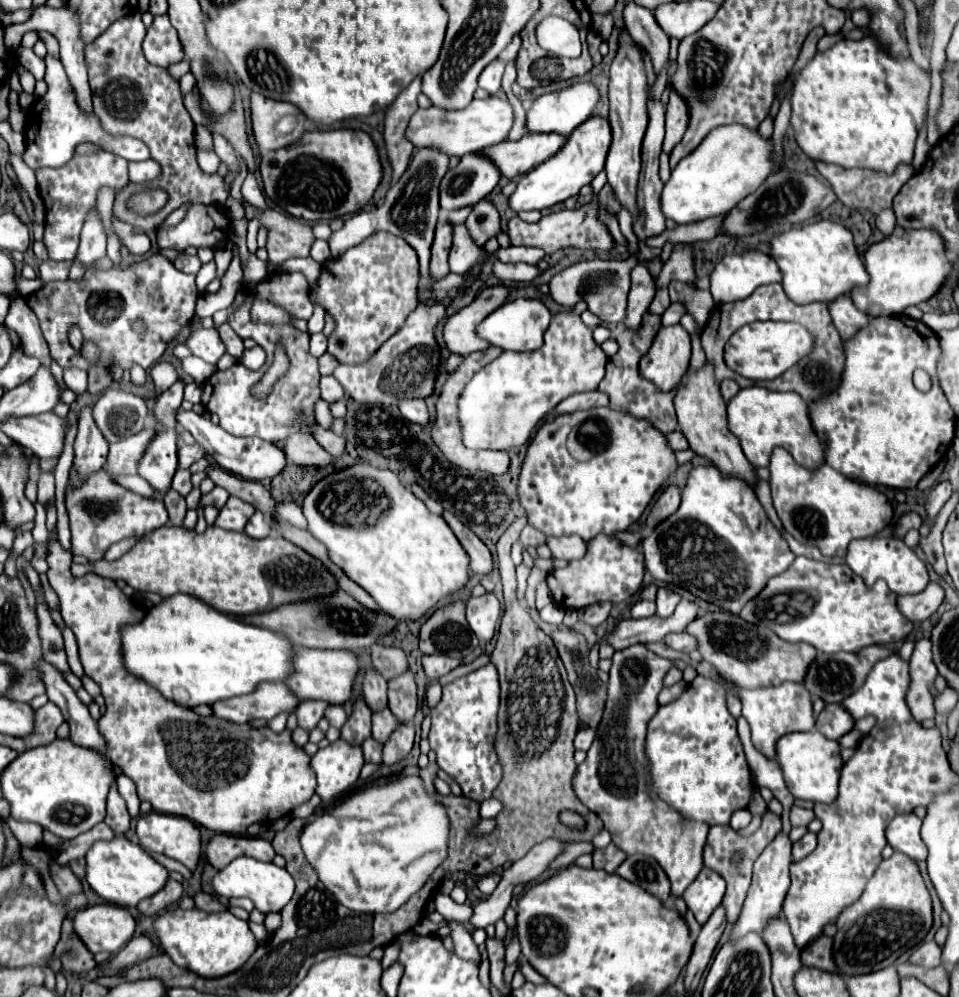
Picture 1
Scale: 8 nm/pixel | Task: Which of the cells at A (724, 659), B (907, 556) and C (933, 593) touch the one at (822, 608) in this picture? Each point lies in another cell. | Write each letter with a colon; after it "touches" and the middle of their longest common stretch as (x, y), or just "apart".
A: touches (778, 634)
B: touches (868, 584)
C: touches (902, 612)

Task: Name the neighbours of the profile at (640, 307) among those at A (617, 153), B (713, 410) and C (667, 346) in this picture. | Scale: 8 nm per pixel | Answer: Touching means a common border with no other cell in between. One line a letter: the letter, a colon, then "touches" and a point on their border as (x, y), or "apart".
A: apart
B: apart
C: apart

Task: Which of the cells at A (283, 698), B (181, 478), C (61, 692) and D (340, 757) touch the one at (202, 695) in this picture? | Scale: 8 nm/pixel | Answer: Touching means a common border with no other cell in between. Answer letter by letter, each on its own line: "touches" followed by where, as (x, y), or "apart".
A: touches (248, 692)
B: apart
C: apart
D: apart

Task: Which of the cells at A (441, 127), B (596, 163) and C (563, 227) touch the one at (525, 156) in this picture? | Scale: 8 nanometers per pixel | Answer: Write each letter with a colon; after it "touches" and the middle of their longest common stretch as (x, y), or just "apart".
A: touches (492, 144)
B: touches (543, 162)
C: apart

